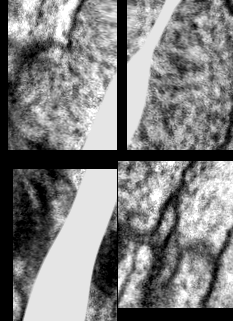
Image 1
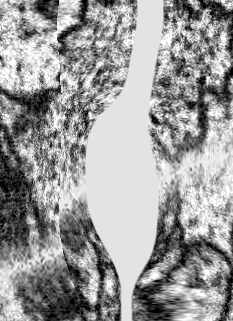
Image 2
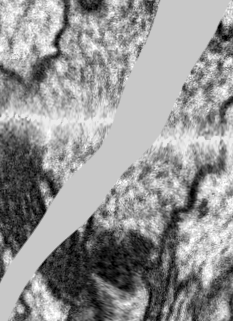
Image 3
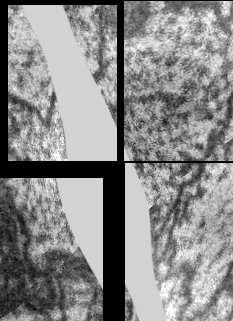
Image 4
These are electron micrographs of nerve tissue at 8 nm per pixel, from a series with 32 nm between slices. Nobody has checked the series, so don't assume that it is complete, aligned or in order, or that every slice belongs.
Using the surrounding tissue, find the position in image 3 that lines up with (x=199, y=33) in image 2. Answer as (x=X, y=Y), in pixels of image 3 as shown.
(x=216, y=64)

